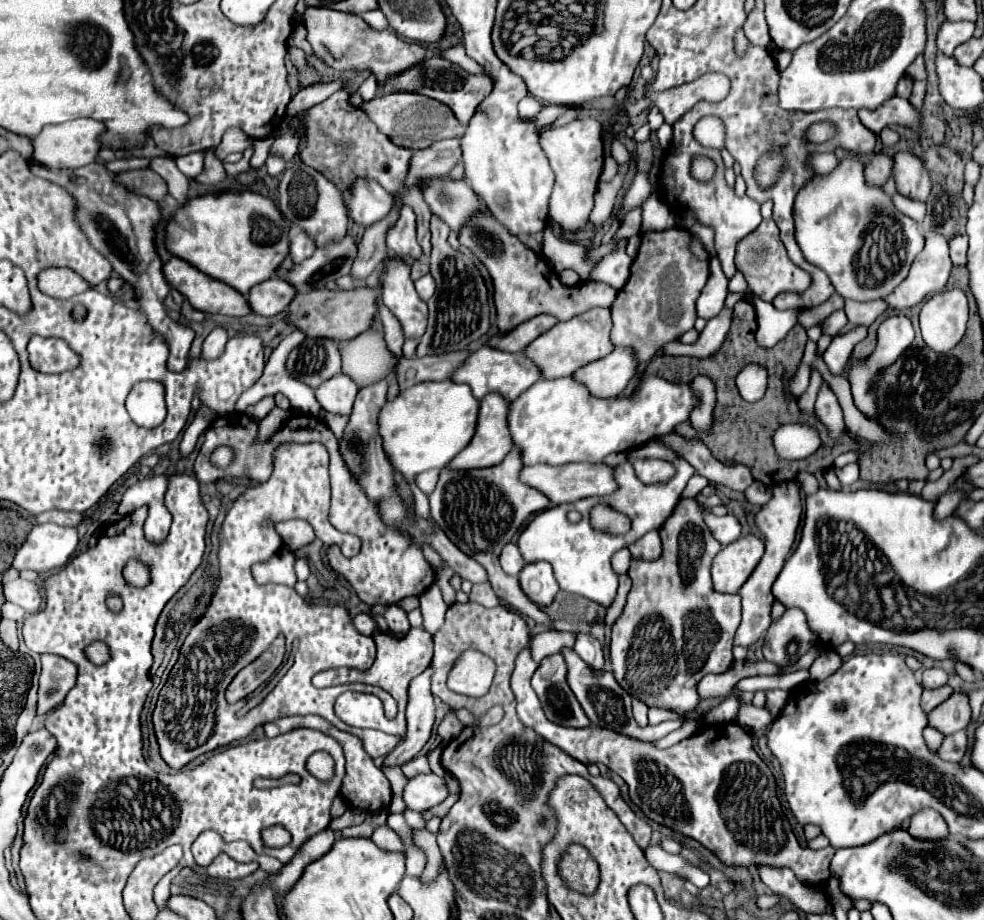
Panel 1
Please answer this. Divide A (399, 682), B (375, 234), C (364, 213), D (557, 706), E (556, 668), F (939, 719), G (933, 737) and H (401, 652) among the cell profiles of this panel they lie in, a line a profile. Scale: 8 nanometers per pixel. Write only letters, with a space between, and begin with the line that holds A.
A H
B
C
D E
F
G

